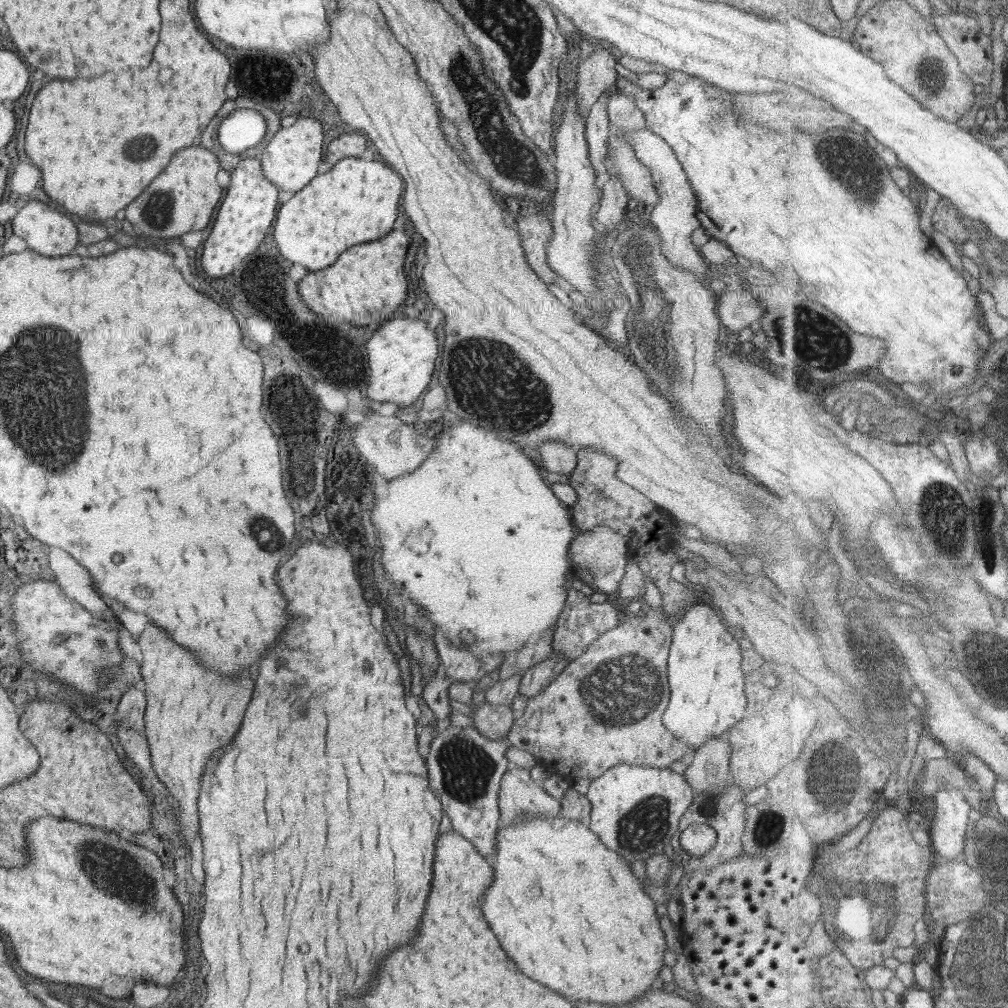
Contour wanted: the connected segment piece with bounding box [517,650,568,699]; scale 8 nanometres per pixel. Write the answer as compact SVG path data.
M551 650L545 660L521 672L517 693L523 694L527 699L535 696L567 663L563 657L558 657L556 652Z

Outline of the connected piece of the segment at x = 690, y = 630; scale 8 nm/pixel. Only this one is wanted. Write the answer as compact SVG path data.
M695 602L687 606L685 612L680 613L677 625L672 627L672 635L666 658L666 678L670 695L667 710L663 714L665 728L683 742L689 742L691 748L699 748L705 740L711 736L719 736L725 730L729 730L741 716L745 708L745 696L743 696L743 676L739 670L739 643L725 629L726 625L722 617L715 614L710 605L703 602Z

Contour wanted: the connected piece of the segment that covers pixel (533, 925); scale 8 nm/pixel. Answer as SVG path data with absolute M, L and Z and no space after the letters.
M533 815L526 819L521 819L508 827L498 826L495 835L496 844L494 846L494 857L490 860L493 869L492 881L484 890L481 896L481 914L485 918L485 922L489 924L489 928L493 930L493 934L497 936L501 948L505 950L505 954L517 964L517 968L541 982L543 986L563 994L569 1000L589 1000L589 1002L603 1002L603 1004L625 1004L627 1000L639 996L639 992L645 992L651 984L653 978L657 974L657 970L663 964L663 950L665 950L665 941L663 933L659 929L658 917L655 914L654 903L649 896L643 892L641 883L633 876L629 869L629 862L623 857L618 856L614 851L607 849L600 841L597 834L593 834L591 829L584 823L568 819L563 816L543 817Z

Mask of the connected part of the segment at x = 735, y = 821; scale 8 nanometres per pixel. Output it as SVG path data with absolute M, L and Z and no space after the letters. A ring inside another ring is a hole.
M729 780L729 784L726 787L714 787L711 790L711 795L706 796L703 805L699 807L699 814L708 818L709 825L715 829L716 842L710 851L702 856L689 855L681 846L677 845L681 833L677 835L678 833L675 832L670 838L669 844L673 847L674 853L679 857L680 864L683 865L683 876L681 879L691 870L708 871L712 867L719 866L719 864L723 864L733 858L742 857L741 835L743 835L743 828L745 828L744 810L746 807L742 800L742 789L738 784Z

